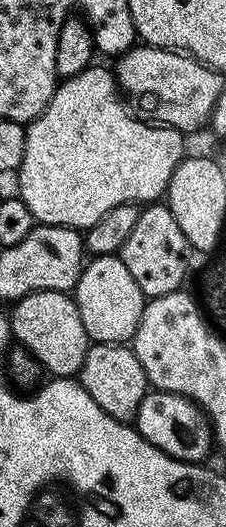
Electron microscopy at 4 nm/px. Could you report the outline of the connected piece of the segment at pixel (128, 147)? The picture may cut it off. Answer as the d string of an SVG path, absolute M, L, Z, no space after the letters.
M91 66L84 69L80 74L65 77L65 79L57 85L46 109L44 109L35 120L30 121L26 129L24 162L18 167L16 173L16 179L18 179L17 195L28 206L28 210L32 210L35 221L37 221L38 224L55 224L56 226L64 226L65 228L85 230L91 228L96 222L100 222L100 218L104 218L104 214L108 214L108 210L112 210L116 206L120 206L121 204L136 204L142 206L147 202L157 201L159 197L165 193L166 187L170 185L170 179L176 170L176 166L187 155L187 137L183 135L183 133L177 132L174 128L155 126L153 123L147 122L137 115L134 115L135 117L130 116L131 109L127 107L123 97L120 95L115 73L111 71L111 69L109 72L106 68L98 67L99 66Z

